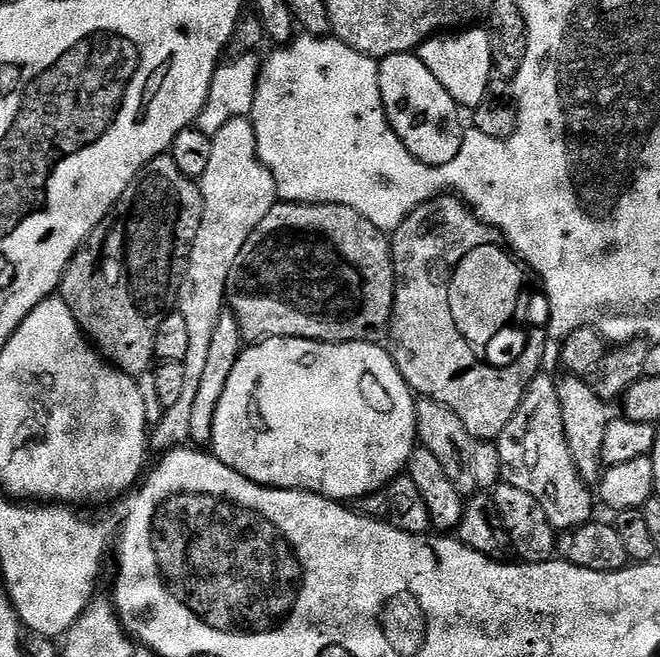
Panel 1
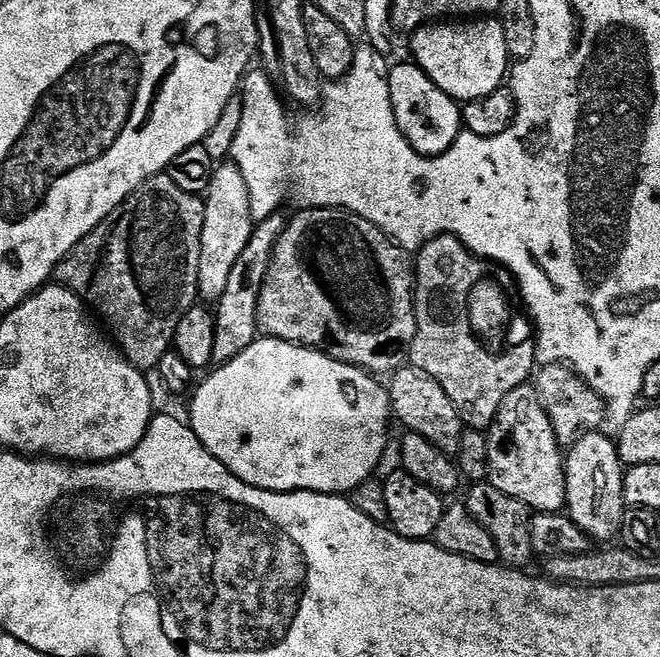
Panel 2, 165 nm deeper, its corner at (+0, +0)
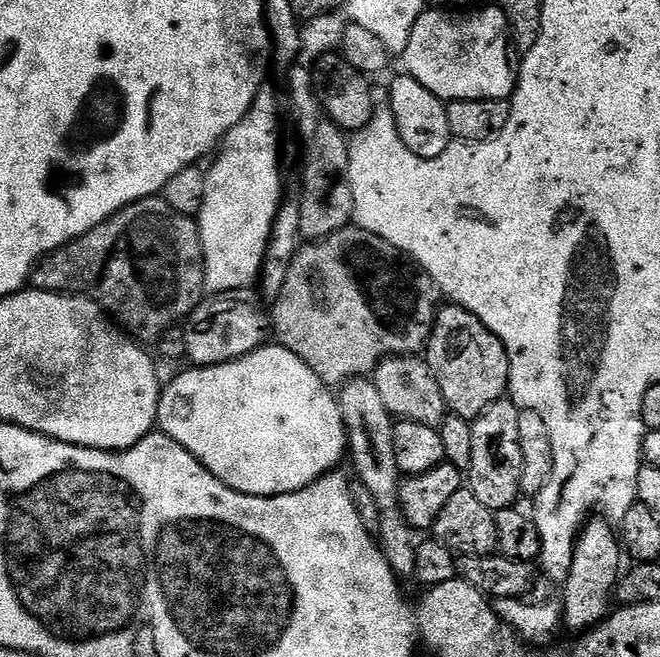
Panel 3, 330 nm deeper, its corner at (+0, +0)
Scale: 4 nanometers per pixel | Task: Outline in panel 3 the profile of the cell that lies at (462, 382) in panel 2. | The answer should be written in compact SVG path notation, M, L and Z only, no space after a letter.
M448 302L445 305L445 308L443 305L437 311L436 320L432 324L432 333L428 336L427 371L438 382L447 411L471 422L481 416L495 400L501 399L508 392L510 362L500 339L477 316L470 314L470 310L458 304Z

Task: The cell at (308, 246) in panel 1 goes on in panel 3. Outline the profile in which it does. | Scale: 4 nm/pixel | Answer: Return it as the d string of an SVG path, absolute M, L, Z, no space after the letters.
M349 226L338 230L333 236L327 236L325 240L305 243L297 251L286 274L286 286L282 286L282 290L275 293L276 305L270 308L270 328L278 343L286 350L298 354L298 358L302 358L302 362L306 362L306 366L310 366L310 370L314 370L314 374L318 374L318 378L326 386L333 386L332 384L343 386L350 380L371 377L373 375L371 372L379 366L380 360L386 359L387 356L404 356L407 352L423 353L427 349L428 336L432 333L432 324L436 320L438 311L436 296L438 297L436 283L426 275L416 261L405 256L403 252L396 251L394 246L390 246L390 242L378 238L378 234L370 234L370 230L365 228Z

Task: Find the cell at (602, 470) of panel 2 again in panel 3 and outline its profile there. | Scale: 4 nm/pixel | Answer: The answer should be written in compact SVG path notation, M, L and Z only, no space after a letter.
M592 518L585 523L584 527L580 530L580 535L576 538L576 548L572 552L572 561L570 562L570 570L568 571L566 579L563 581L562 587L564 587L564 604L562 603L562 624L563 627L573 628L576 631L576 634L583 633L585 630L591 630L596 627L597 624L600 623L601 620L605 619L609 615L610 607L608 608L608 600L610 604L610 597L613 595L614 589L616 587L617 580L620 579L622 575L622 567L620 568L620 552L622 556L622 544L618 539L618 532L615 527L607 519L599 518L600 520L596 520L597 518Z

